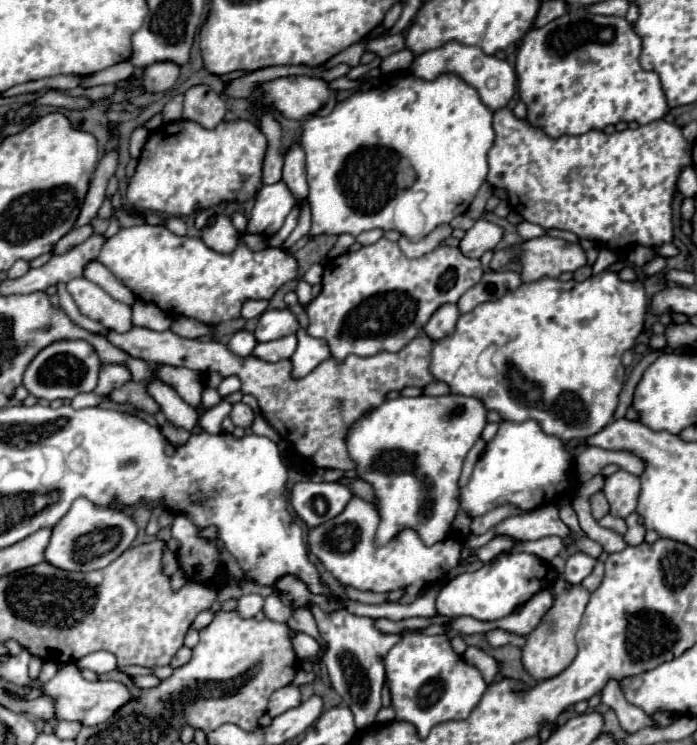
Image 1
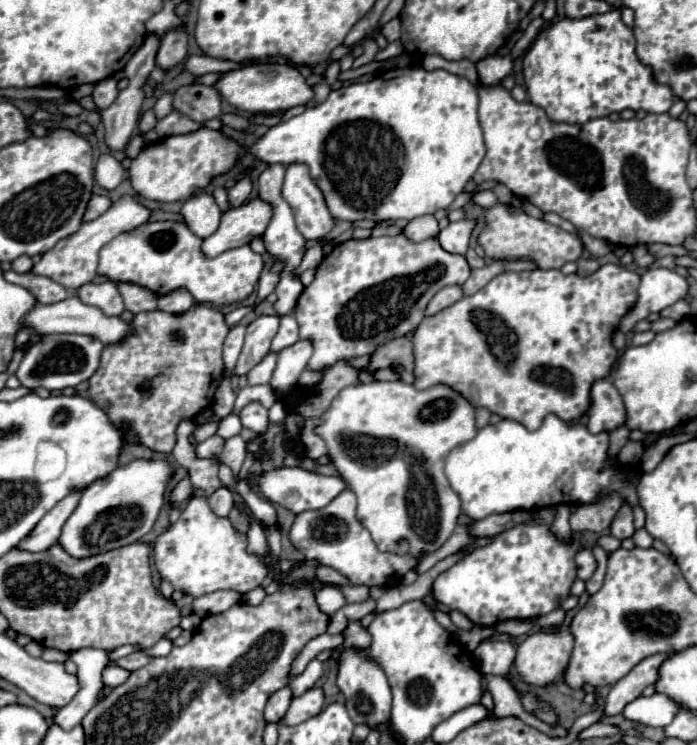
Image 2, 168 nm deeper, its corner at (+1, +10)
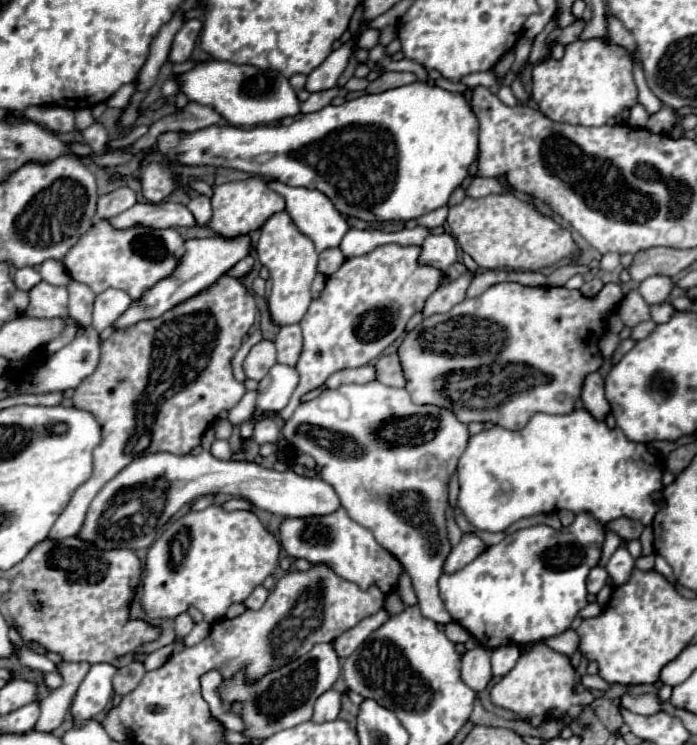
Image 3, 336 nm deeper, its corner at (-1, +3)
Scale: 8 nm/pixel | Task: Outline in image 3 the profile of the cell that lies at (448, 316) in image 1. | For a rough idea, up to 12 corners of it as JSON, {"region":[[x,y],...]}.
{"region":[[474,273],[440,285],[424,305],[424,317],[446,313],[466,297]]}

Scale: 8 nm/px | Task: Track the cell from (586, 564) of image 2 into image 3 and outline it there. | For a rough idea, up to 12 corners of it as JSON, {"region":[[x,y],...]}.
{"region":[[604,567],[588,575],[588,593],[596,595],[608,579]]}

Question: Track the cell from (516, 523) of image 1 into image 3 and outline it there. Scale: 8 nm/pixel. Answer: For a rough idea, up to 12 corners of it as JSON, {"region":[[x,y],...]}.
{"region":[[464,535],[446,557],[444,573],[462,569],[486,545],[476,535]]}

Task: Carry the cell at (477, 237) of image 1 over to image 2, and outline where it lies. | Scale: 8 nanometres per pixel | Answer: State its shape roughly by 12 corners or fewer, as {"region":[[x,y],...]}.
{"region":[[474,218],[450,222],[436,236],[444,250],[466,254]]}

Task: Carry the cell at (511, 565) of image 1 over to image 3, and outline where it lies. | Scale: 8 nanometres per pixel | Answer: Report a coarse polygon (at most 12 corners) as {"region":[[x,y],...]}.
{"region":[[604,523],[520,529],[444,573],[486,649],[546,641],[588,605]]}

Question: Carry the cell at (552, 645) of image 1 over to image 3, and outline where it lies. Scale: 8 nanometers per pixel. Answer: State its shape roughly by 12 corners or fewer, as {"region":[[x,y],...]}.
{"region":[[532,645],[492,689],[496,707],[532,727],[578,717],[570,659]]}

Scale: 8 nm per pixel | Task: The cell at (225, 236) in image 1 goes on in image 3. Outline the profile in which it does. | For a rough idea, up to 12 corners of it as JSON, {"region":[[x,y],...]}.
{"region":[[196,195],[186,205],[200,227],[210,221],[210,199]]}

